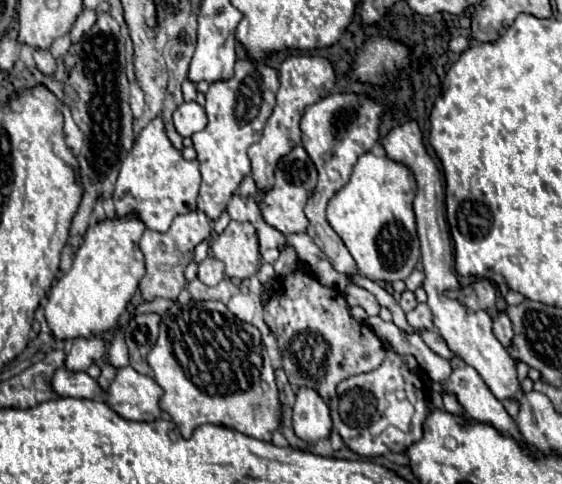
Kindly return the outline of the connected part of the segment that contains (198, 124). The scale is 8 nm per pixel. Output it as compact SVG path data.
M190 101L190 103L182 103L176 111L174 111L174 125L176 125L176 131L182 135L182 137L192 137L194 133L202 131L208 123L208 117L206 117L206 111L202 105L198 105L196 101Z

